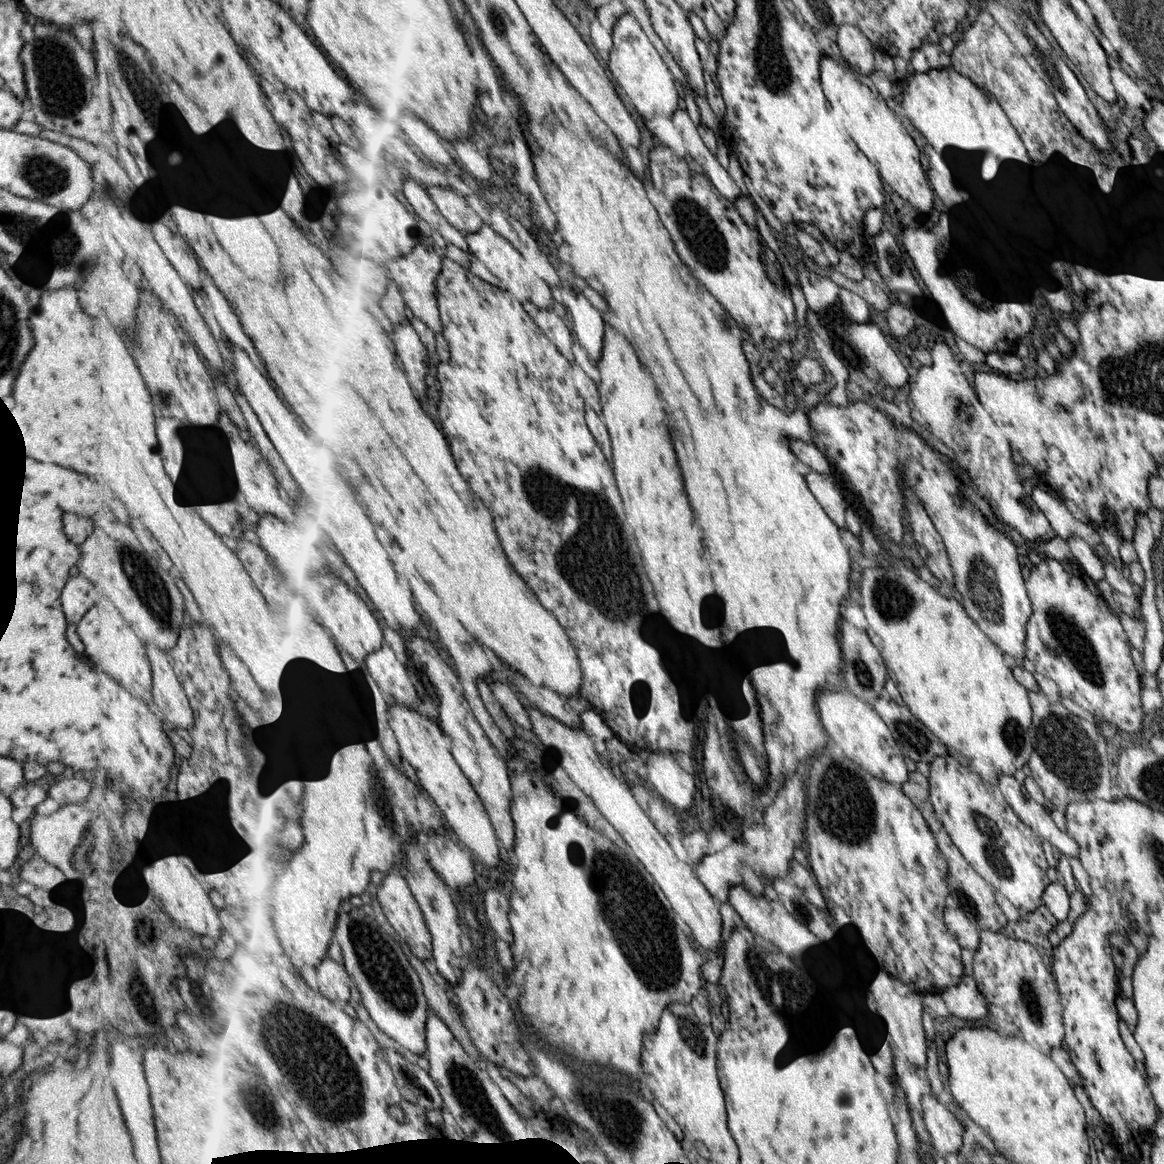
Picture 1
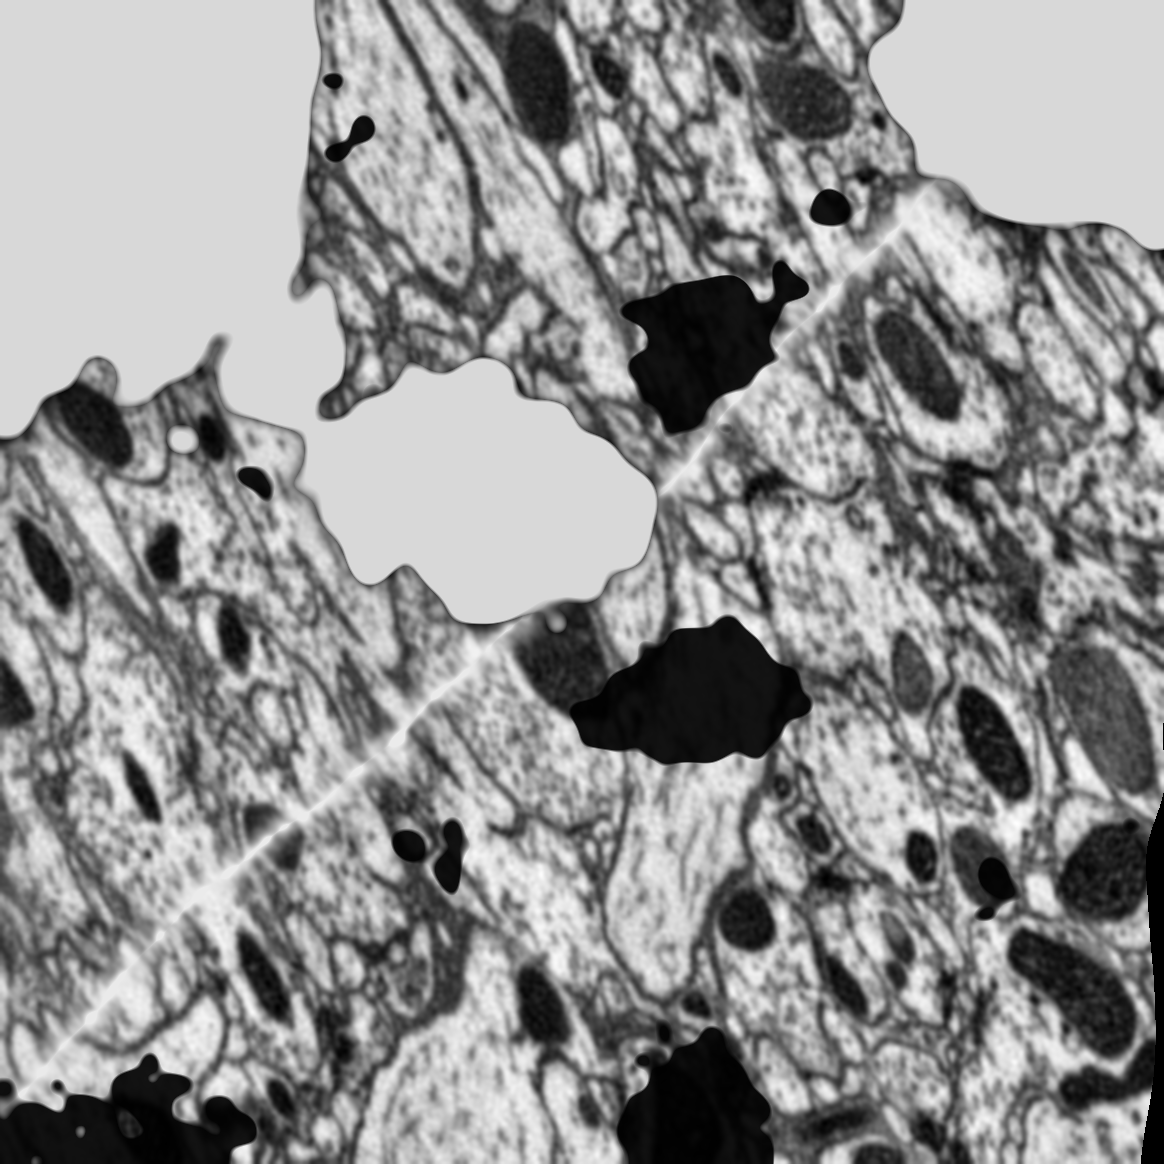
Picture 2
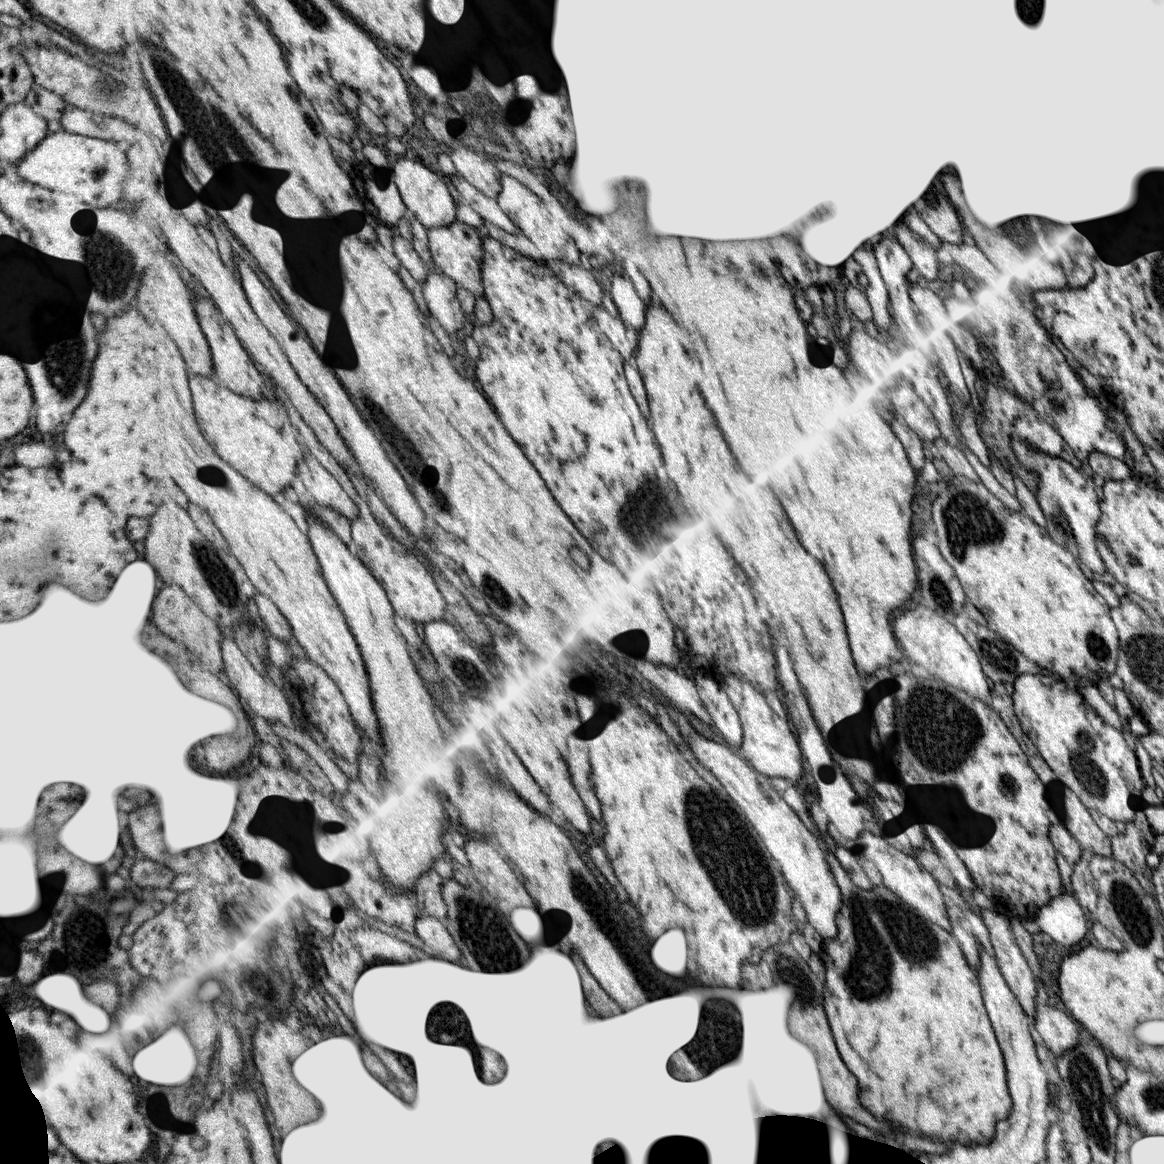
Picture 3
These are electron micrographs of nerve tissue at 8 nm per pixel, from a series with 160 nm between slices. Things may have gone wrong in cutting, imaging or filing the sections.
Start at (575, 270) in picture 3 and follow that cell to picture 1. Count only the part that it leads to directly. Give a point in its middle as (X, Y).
(554, 327)

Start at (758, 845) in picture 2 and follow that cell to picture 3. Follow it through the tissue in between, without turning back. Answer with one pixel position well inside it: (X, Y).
(937, 645)

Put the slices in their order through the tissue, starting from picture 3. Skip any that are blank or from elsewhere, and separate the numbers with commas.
3, 1, 2

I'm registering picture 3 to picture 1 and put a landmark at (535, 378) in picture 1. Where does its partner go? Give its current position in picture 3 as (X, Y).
(591, 352)

